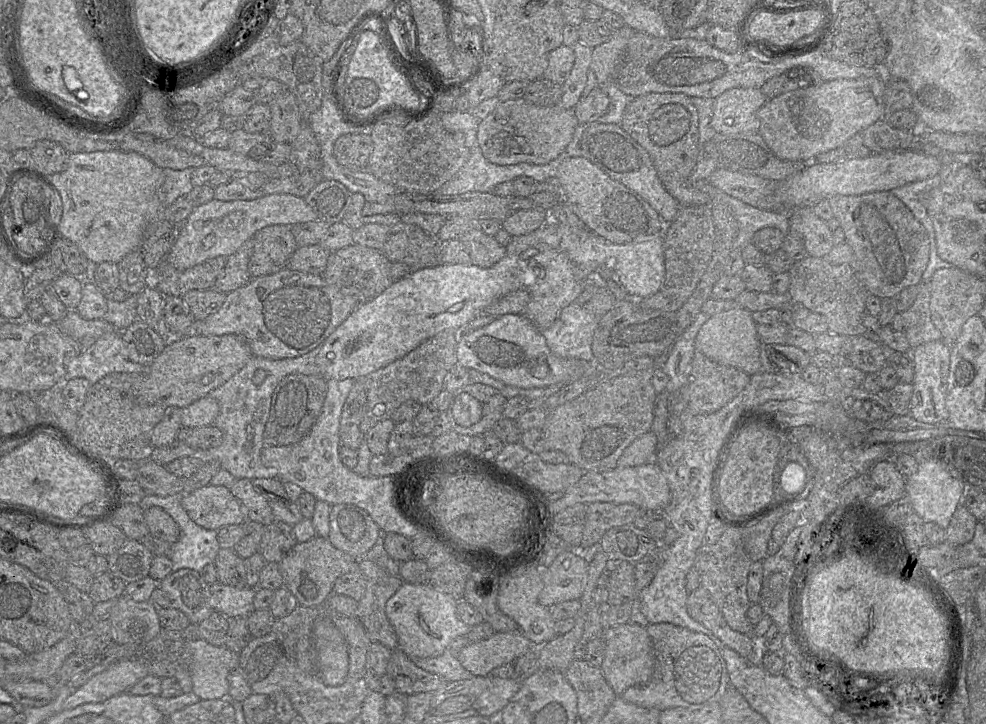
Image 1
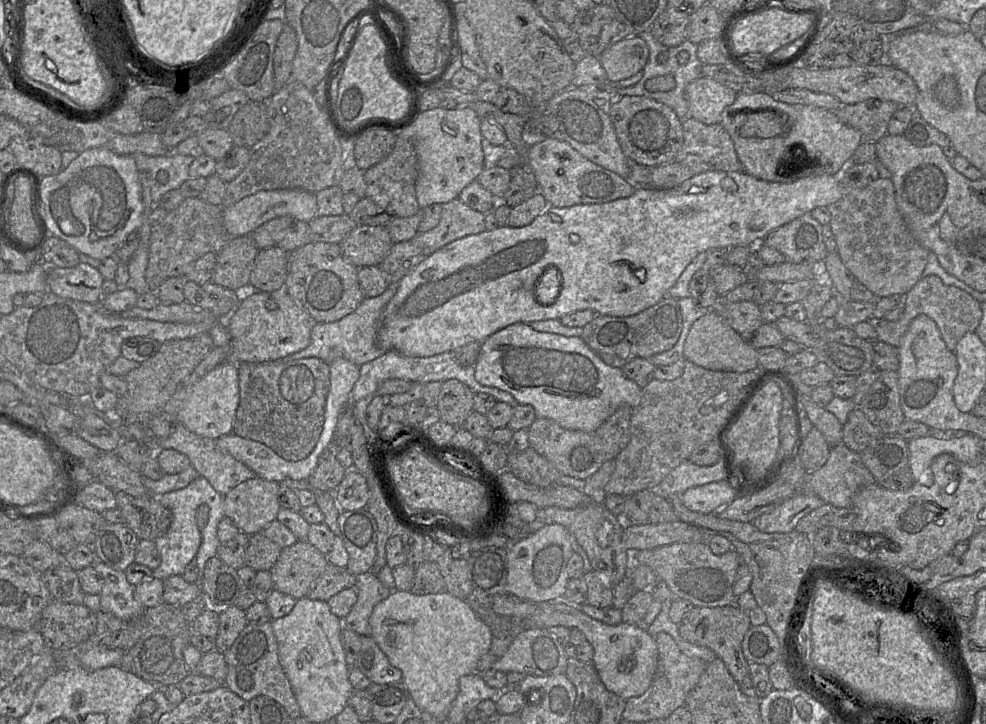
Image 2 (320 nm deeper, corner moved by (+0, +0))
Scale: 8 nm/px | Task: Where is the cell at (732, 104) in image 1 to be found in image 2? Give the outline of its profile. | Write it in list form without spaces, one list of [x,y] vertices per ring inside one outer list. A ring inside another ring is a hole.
[[[706,76],[690,82],[685,88],[689,117],[704,124],[720,124],[723,111],[737,98],[731,87]]]

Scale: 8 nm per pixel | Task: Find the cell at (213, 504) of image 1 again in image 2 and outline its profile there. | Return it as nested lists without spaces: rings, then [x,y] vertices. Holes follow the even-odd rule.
[[[259,476],[248,479],[223,496],[224,516],[229,517],[240,532],[248,536],[262,532],[271,522],[276,520],[279,509],[278,501],[279,483],[269,481]]]

